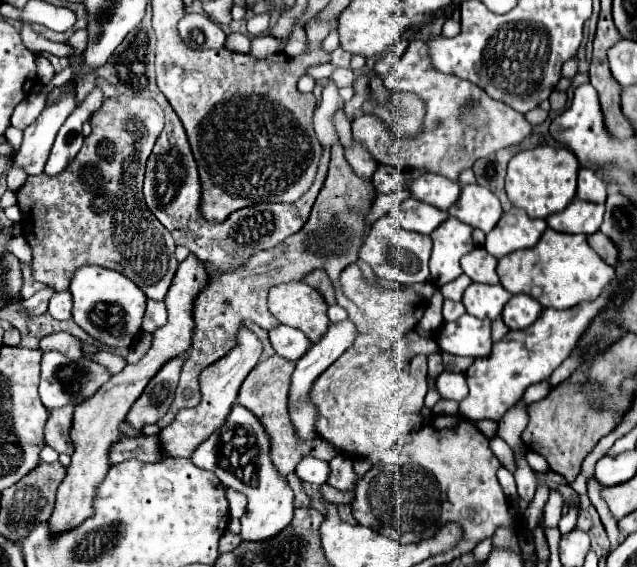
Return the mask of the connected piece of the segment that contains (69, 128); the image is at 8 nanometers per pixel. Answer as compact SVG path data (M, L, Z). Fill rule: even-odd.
M94 88L84 100L82 104L66 118L66 122L62 124L58 136L56 136L56 142L52 146L52 152L50 152L50 158L46 162L46 168L44 172L54 176L54 174L60 174L64 166L68 166L72 162L72 158L78 154L80 146L82 146L82 126L84 122L88 122L92 118L94 112L100 110L104 102L104 94L100 88Z

